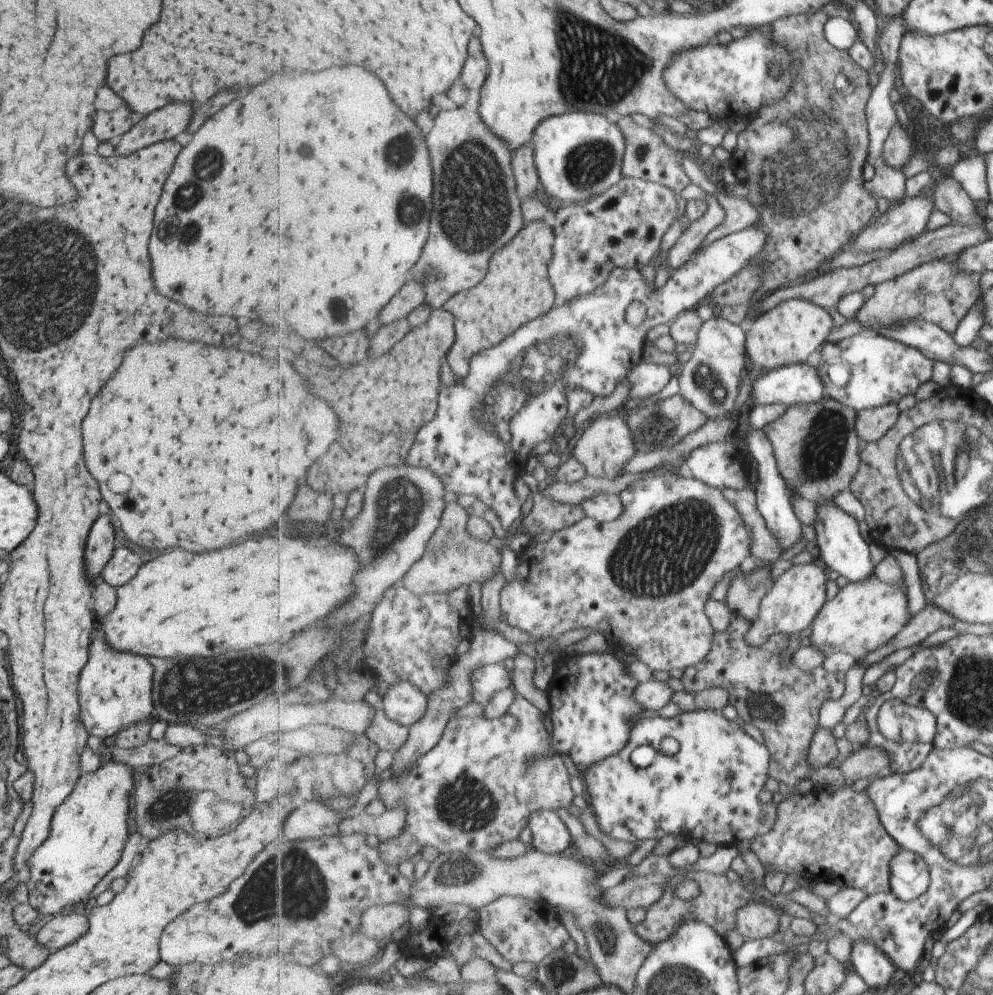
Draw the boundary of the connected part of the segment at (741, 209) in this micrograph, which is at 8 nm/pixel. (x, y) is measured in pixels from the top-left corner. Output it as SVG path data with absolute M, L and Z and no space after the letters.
M715 192L714 195L717 195L721 208L725 210L725 220L713 232L709 232L709 236L697 248L698 250L710 245L717 239L722 239L731 233L746 229L760 219L760 214L756 211L753 204L750 204L746 199L729 196L720 192Z

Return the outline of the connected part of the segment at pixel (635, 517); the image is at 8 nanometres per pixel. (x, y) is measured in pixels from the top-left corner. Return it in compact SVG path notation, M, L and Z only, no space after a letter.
M677 473L669 476L645 477L634 482L621 498L624 502L623 514L613 522L603 523L594 518L587 517L581 522L557 532L554 532L547 542L531 541L527 550L519 554L519 564L516 570L516 580L508 584L501 593L501 606L507 621L530 634L544 634L545 636L559 636L568 630L579 627L593 628L594 631L610 632L617 636L621 644L630 644L634 650L633 655L641 659L653 670L666 670L673 668L688 669L697 667L702 663L714 648L713 626L706 613L707 603L713 588L723 580L723 576L735 570L749 554L752 554L754 544L754 530L744 521L739 509L727 498L724 492L717 487L708 485L697 477L685 478Z

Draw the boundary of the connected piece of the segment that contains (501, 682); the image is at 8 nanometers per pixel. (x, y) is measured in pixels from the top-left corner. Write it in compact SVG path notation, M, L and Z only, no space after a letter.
M505 663L485 665L474 672L474 702L485 707L502 690L512 686L511 674Z

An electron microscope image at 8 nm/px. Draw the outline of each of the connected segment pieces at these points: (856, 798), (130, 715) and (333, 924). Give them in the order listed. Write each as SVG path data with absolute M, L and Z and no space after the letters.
M845 785L833 792L810 790L806 794L789 795L776 807L779 820L774 828L751 844L766 872L807 874L807 858L811 858L815 874L823 874L825 878L841 874L847 886L864 890L868 895L892 890L890 864L899 854L900 844L886 829L866 789L853 790Z
M95 638L77 686L80 721L86 734L104 739L130 724L152 719L152 674L149 658L127 651L115 652L103 638Z
M337 833L330 837L321 837L320 839L305 839L304 841L287 842L287 844L269 844L265 846L253 860L251 864L245 868L239 878L235 878L227 887L227 890L219 896L213 897L204 903L194 904L190 906L181 915L176 916L167 926L163 929L158 942L158 955L160 960L163 960L171 969L177 970L181 965L187 963L199 963L200 965L214 965L219 964L221 961L228 961L238 957L239 955L265 954L279 954L279 956L288 957L288 960L293 963L301 964L307 968L311 967L311 950L321 950L321 936L340 936L348 934L349 936L355 935L358 925L361 924L361 916L365 914L367 908L371 906L381 906L390 904L403 904L409 903L412 900L412 886L413 882L403 877L396 866L388 865L380 856L377 849L367 846L365 842L365 834L353 833L351 835L343 835Z

